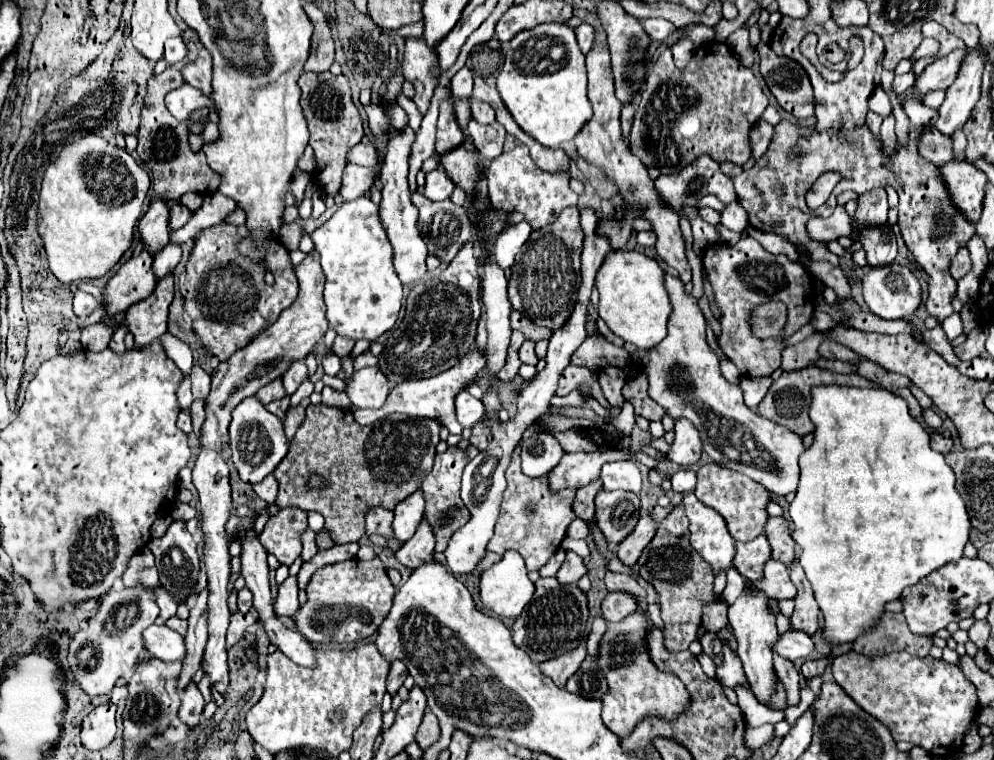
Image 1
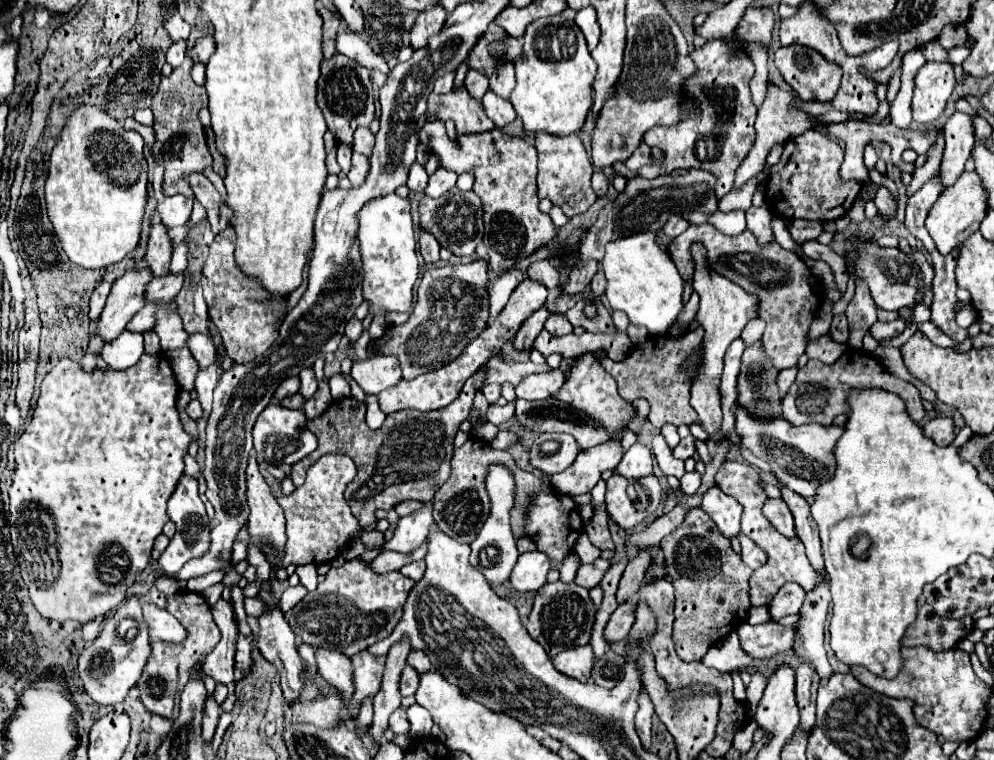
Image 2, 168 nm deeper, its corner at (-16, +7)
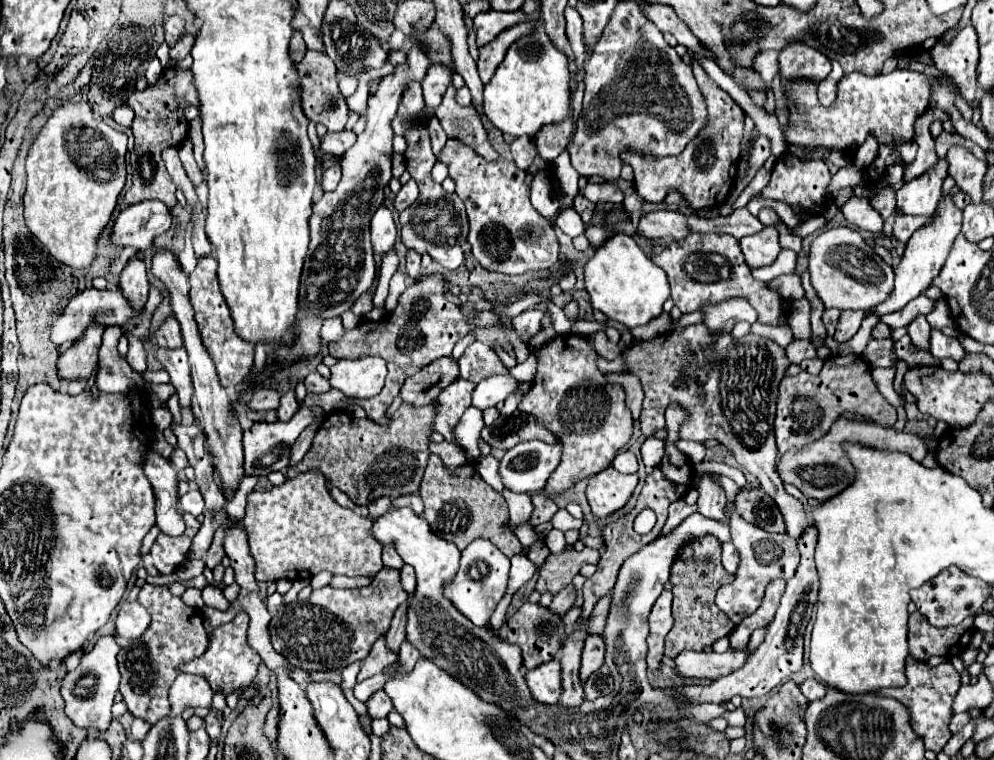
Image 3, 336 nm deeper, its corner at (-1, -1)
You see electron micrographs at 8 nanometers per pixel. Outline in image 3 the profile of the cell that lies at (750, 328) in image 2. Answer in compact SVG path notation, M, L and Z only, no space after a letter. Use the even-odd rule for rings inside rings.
M755 322L751 325L751 333L758 334L778 343L783 348L792 341L792 332L788 326L770 326Z

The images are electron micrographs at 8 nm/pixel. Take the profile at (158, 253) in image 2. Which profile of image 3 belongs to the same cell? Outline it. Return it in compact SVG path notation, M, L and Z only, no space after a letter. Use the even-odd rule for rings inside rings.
M139 258L129 260L129 264L123 268L119 276L119 288L123 296L129 300L129 304L133 304L133 308L141 310L145 306L149 294L149 282L147 282L147 270L143 260Z

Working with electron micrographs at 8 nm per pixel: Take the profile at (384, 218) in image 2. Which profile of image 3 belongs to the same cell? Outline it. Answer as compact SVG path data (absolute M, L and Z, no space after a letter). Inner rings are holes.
M381 206L371 220L371 242L375 254L383 256L387 250L391 250L395 244L395 236L397 236L397 226L393 222L393 214L385 206Z

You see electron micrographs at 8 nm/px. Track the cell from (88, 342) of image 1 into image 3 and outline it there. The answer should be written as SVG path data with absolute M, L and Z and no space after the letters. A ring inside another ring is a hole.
M109 326L103 332L103 344L99 350L99 370L95 376L99 392L131 392L133 388L143 388L145 380L141 374L133 372L127 360L117 352L117 342L123 336L119 326Z

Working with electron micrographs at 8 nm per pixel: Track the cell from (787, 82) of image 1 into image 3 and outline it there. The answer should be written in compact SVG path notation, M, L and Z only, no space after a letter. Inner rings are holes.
M789 44L779 52L779 68L781 78L811 78L821 82L831 72L831 60L807 44Z

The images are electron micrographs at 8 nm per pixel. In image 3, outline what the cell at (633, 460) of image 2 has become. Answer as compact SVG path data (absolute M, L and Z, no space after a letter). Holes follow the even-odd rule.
M629 450L619 452L619 454L615 456L615 460L613 460L613 468L619 470L619 472L623 472L623 474L637 472L637 458L635 458L635 454L629 452Z

